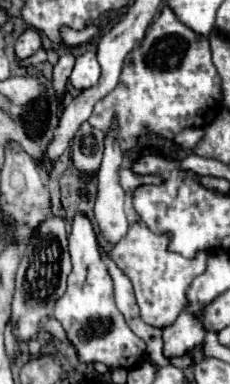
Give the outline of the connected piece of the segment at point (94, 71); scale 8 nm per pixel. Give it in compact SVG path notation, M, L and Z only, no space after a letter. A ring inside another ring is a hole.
M86 51L84 55L80 55L76 59L74 71L70 75L70 83L82 91L82 89L90 89L92 85L96 85L100 79L100 65L96 59L94 51Z

